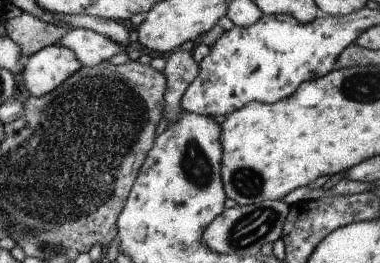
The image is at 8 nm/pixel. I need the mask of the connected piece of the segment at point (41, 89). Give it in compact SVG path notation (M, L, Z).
M52 44L28 56L21 75L29 93L41 96L57 88L82 66L74 51Z

